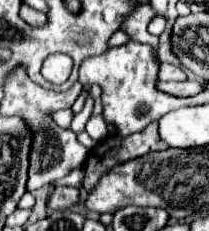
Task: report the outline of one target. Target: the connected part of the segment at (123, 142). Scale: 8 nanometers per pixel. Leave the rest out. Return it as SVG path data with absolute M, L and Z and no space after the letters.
M150 122L142 132L136 132L130 136L108 134L90 150L84 162L86 176L82 186L86 190L92 190L92 184L100 180L100 174L104 174L104 170L110 170L116 162L126 162L146 152L166 150L166 148L168 144L160 140L160 134L158 134L158 122Z

